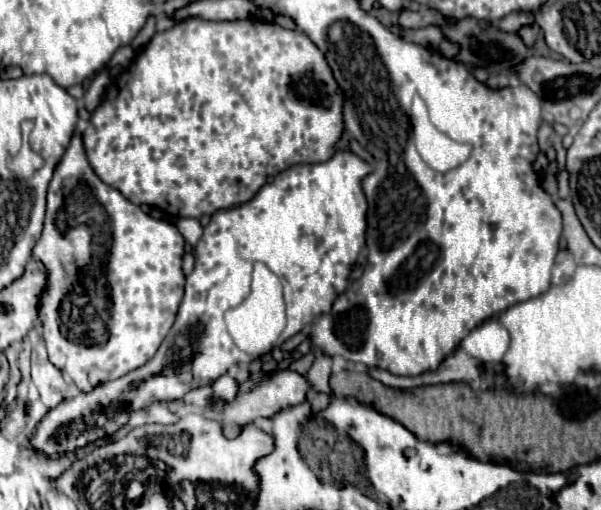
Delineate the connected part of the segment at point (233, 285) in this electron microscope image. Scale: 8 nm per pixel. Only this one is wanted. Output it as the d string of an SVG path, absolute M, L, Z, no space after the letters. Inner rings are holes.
M336 150L334 156L332 156L330 160L326 160L326 162L316 162L316 164L296 164L296 166L292 166L292 168L288 168L288 170L282 170L280 174L274 176L272 182L266 182L266 184L254 194L252 200L248 200L248 202L244 202L244 204L238 204L238 206L234 206L234 208L228 208L228 210L218 210L216 214L212 214L210 224L204 228L204 234L202 234L202 238L200 238L200 242L198 242L198 246L196 246L196 250L194 250L196 266L194 266L194 272L186 278L186 290L184 290L184 298L182 298L182 302L180 302L174 326L170 330L170 334L166 336L164 344L158 348L156 356L154 356L150 362L146 362L142 368L132 370L130 374L126 374L126 376L122 376L122 378L118 378L118 380L104 382L104 384L96 386L92 392L88 392L88 394L80 392L80 394L76 394L74 398L70 398L70 400L62 402L60 406L56 406L52 412L48 412L48 414L40 420L40 424L38 424L38 428L36 428L36 434L32 436L30 444L32 444L34 448L38 448L38 450L50 454L50 456L60 456L60 454L64 454L64 452L68 452L68 450L76 450L76 448L80 448L80 446L86 446L88 442L94 442L94 440L104 438L104 436L108 436L108 434L114 434L122 424L128 422L132 410L138 410L138 408L142 408L142 406L148 406L152 400L162 400L162 398L176 400L176 398L182 398L188 390L192 390L192 388L196 388L196 386L212 384L218 376L226 374L230 366L244 362L245 364L249 364L256 358L260 358L261 356L254 356L254 354L248 354L248 352L236 348L234 342L232 342L232 338L230 338L230 334L226 332L226 324L224 324L224 312L230 310L230 308L236 308L238 304L242 304L244 298L248 298L248 294L250 294L252 266L254 266L254 262L264 262L264 264L266 264L266 266L268 266L268 268L270 268L280 280L282 280L282 284L284 284L284 300L286 300L286 316L288 316L288 324L286 324L284 334L280 334L280 338L278 338L276 344L272 346L272 350L280 347L284 343L284 340L288 340L290 336L294 336L294 334L298 334L300 330L304 330L304 326L310 326L320 314L326 314L326 312L332 308L332 302L334 302L334 300L346 290L348 274L350 274L350 270L352 270L352 266L354 266L354 262L356 262L360 250L362 250L364 244L366 244L366 240L364 240L364 232L366 232L366 208L368 208L368 204L366 204L366 198L364 198L364 192L362 192L360 182L362 182L362 178L364 178L366 174L370 174L370 172L372 172L372 166L370 166L366 160L362 160L360 156L356 156L356 154L348 152L348 150ZM180 332L188 332L188 334L192 336L192 338L190 338L190 354L186 356L186 360L182 360L180 356L176 356L176 336L178 336Z

